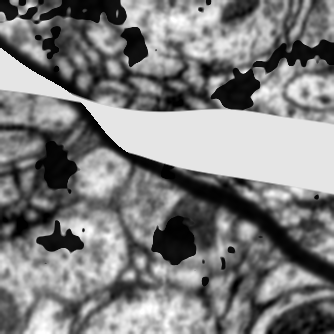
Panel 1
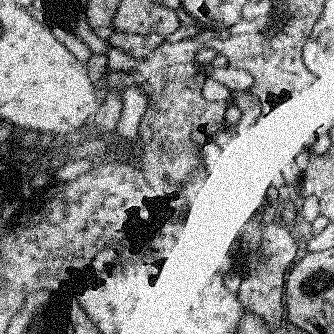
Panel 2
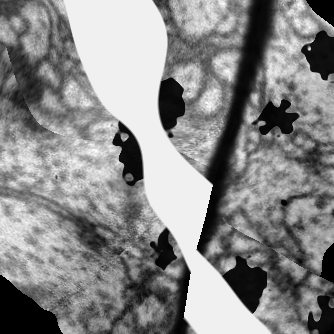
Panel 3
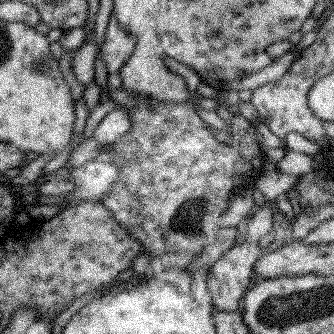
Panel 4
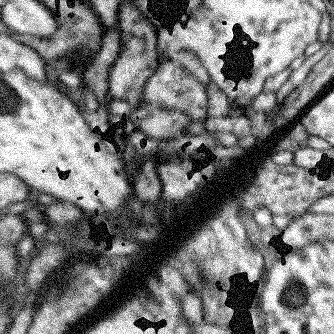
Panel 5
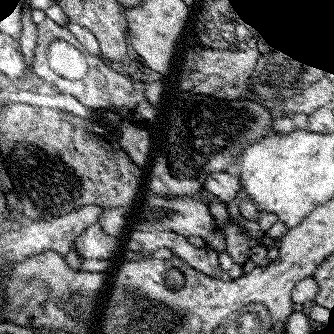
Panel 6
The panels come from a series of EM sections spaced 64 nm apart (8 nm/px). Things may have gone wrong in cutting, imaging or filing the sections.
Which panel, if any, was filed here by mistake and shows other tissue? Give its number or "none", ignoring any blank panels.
6

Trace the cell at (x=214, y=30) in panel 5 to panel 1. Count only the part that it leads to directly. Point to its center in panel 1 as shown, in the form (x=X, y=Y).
(x=247, y=15)

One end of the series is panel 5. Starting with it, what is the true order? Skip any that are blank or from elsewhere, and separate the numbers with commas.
5, 2, 3, 4, 1

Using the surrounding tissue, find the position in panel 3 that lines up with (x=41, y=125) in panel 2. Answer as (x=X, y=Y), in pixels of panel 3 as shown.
(x=169, y=14)

